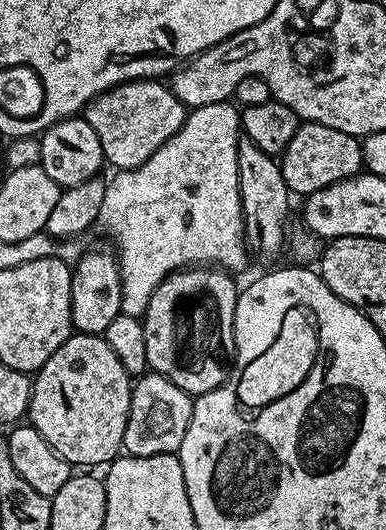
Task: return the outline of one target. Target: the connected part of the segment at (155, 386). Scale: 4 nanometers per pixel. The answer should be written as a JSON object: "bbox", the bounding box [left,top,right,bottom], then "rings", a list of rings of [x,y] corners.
{"bbox":[122,371,192,456],"rings":[[[146,371],[134,381],[129,406],[129,422],[125,426],[122,451],[129,456],[152,456],[153,454],[178,453],[181,438],[189,430],[192,397],[169,378],[153,371]]]}

